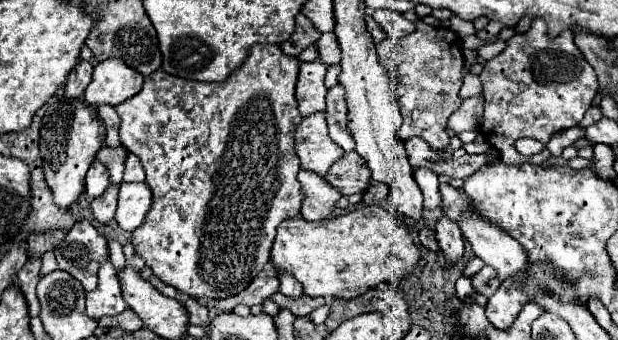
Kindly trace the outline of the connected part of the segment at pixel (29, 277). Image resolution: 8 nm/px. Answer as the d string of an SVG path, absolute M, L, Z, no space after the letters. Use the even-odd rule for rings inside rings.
M28 258L26 266L22 266L22 270L16 274L16 284L20 286L22 294L26 296L26 302L28 302L28 308L30 308L30 316L38 316L40 314L40 302L38 302L38 296L36 296L36 284L40 280L40 274L38 274L38 268L42 266L42 260L40 258Z

